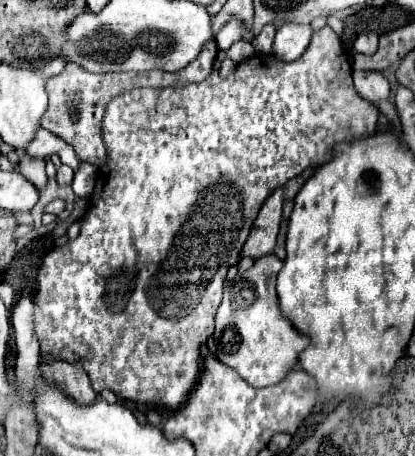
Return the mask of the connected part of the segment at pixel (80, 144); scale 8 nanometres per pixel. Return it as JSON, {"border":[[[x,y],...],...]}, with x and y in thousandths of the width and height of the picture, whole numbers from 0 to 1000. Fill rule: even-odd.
{"border":[[[496,94],[477,129],[429,160],[400,160],[376,151],[347,160],[217,160],[202,147],[188,147],[183,138],[164,138],[145,164],[120,169],[111,178],[111,204],[120,230],[101,257],[101,279],[130,292],[135,300],[145,300],[149,309],[159,309],[169,322],[178,322],[193,353],[246,362],[255,353],[255,322],[241,296],[241,270],[246,270],[251,235],[275,208],[328,191],[405,191],[419,182],[482,182],[511,160],[520,116],[525,116],[520,94]]]}

